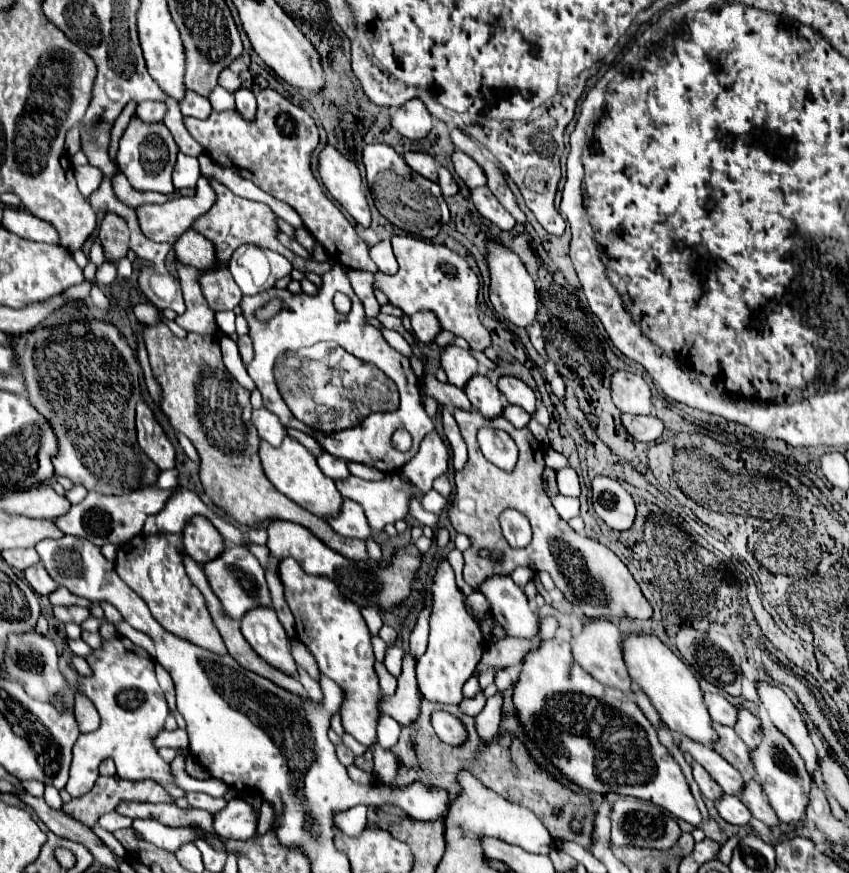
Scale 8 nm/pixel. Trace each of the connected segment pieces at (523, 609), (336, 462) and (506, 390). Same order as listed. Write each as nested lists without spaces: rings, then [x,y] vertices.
[[[491,577],[480,586],[490,604],[493,619],[512,637],[532,639],[538,633],[538,617],[528,607],[524,591],[510,577]]]
[[[322,453],[316,457],[316,463],[320,467],[320,471],[324,475],[328,475],[330,479],[336,479],[336,477],[348,477],[348,467],[346,467],[346,461],[338,459],[338,457],[332,457],[328,453]]]
[[[500,377],[498,379],[498,389],[502,391],[502,395],[506,397],[506,401],[510,405],[518,405],[530,415],[536,411],[534,391],[524,381],[520,381],[516,377]]]

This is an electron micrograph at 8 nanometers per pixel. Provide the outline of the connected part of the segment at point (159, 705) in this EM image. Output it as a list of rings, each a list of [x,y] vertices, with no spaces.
[[[116,636],[111,640],[102,640],[102,647],[92,651],[92,655],[86,657],[92,675],[90,677],[82,677],[78,675],[78,683],[76,683],[76,693],[88,697],[94,707],[100,713],[100,727],[94,733],[86,733],[80,735],[78,741],[74,743],[72,749],[72,765],[70,765],[69,779],[65,787],[66,791],[72,797],[80,797],[84,793],[88,793],[98,777],[98,765],[112,757],[117,769],[117,775],[120,779],[126,781],[154,781],[158,785],[162,785],[172,797],[176,797],[176,783],[174,779],[170,779],[170,765],[154,751],[152,743],[154,737],[164,729],[164,719],[168,717],[168,705],[164,699],[164,691],[158,685],[155,673],[155,661],[145,651],[138,649],[137,652],[127,650],[127,645],[134,645],[130,640],[125,637]]]

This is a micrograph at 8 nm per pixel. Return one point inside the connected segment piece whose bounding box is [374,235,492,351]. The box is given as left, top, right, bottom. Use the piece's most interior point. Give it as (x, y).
(431, 277)

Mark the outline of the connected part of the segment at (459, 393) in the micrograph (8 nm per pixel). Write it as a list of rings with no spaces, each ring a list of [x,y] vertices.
[[[424,375],[422,377],[422,383],[424,383],[424,389],[426,389],[426,395],[428,397],[434,397],[440,405],[452,405],[452,407],[458,407],[458,409],[472,409],[466,393],[450,383],[440,383],[434,375]]]

